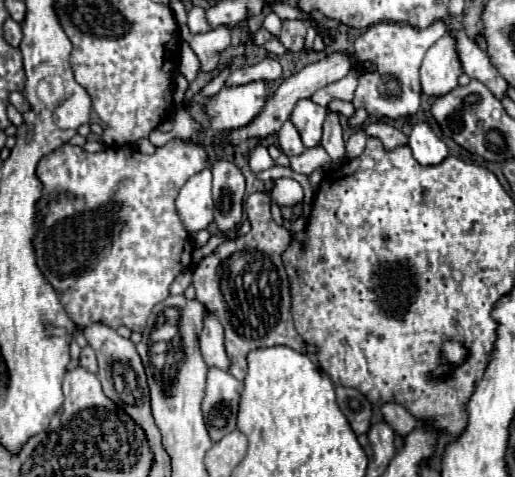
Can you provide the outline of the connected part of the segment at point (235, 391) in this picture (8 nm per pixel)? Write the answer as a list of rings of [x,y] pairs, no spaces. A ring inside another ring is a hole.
[[[209,368],[207,388],[203,398],[203,418],[213,442],[235,430],[237,406],[243,390],[243,382],[235,380],[229,372]]]

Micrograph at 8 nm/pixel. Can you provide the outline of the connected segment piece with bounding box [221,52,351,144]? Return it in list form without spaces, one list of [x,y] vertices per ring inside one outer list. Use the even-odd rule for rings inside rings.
[[[333,52],[333,54],[329,54],[327,58],[323,58],[321,62],[315,62],[315,64],[305,66],[301,72],[297,72],[297,74],[291,76],[289,80],[283,80],[283,84],[279,86],[279,90],[275,92],[275,96],[267,100],[263,112],[261,112],[249,126],[245,126],[245,128],[241,128],[241,130],[233,130],[233,132],[223,132],[221,136],[227,138],[229,142],[239,144],[239,142],[245,142],[245,140],[251,138],[251,136],[265,138],[265,136],[277,132],[277,130],[283,126],[283,122],[291,116],[291,112],[293,112],[293,108],[295,108],[295,102],[299,102],[301,98],[309,98],[315,90],[319,90],[319,88],[323,88],[323,86],[327,86],[327,84],[337,82],[337,80],[343,78],[349,70],[351,70],[351,64],[349,64],[349,60],[347,60],[347,56],[345,56],[343,52]]]

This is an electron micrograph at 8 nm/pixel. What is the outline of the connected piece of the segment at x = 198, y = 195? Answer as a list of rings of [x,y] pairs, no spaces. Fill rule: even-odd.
[[[201,170],[191,176],[179,192],[175,202],[179,218],[189,234],[195,234],[215,220],[213,198],[211,198],[211,170]]]

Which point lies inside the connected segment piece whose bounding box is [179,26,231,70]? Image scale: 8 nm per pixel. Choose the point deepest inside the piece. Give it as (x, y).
(207, 46)

